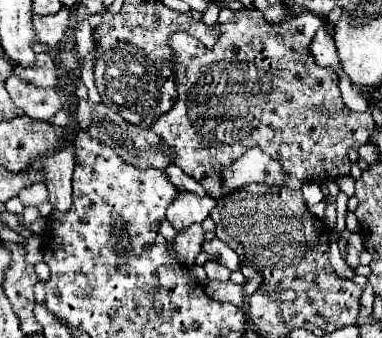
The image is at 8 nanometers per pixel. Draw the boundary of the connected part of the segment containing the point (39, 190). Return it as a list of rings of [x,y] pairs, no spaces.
[[[44,184],[26,186],[24,190],[20,190],[18,198],[20,198],[20,202],[22,202],[24,208],[28,208],[28,206],[38,206],[38,204],[42,204],[42,202],[48,200],[48,190],[46,190]]]

